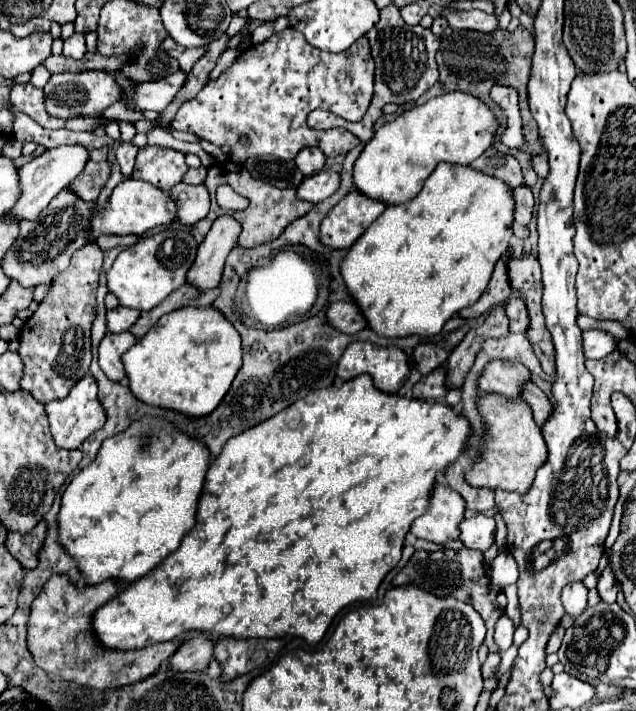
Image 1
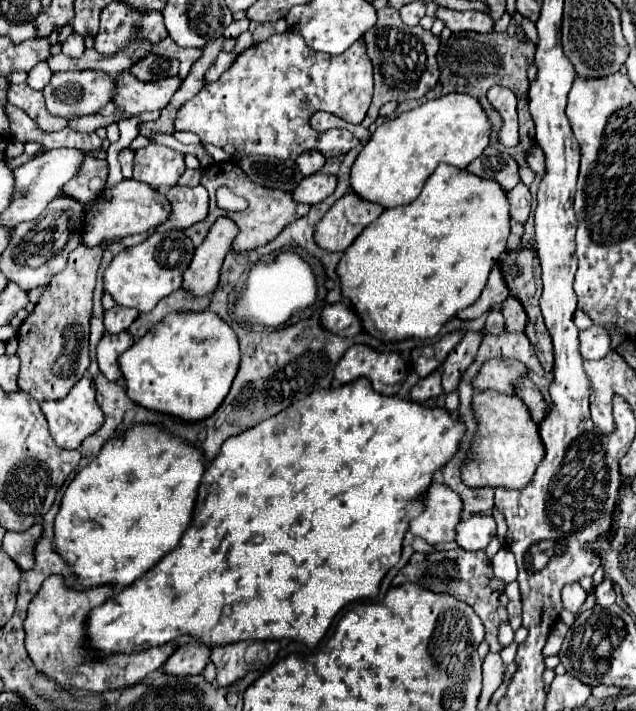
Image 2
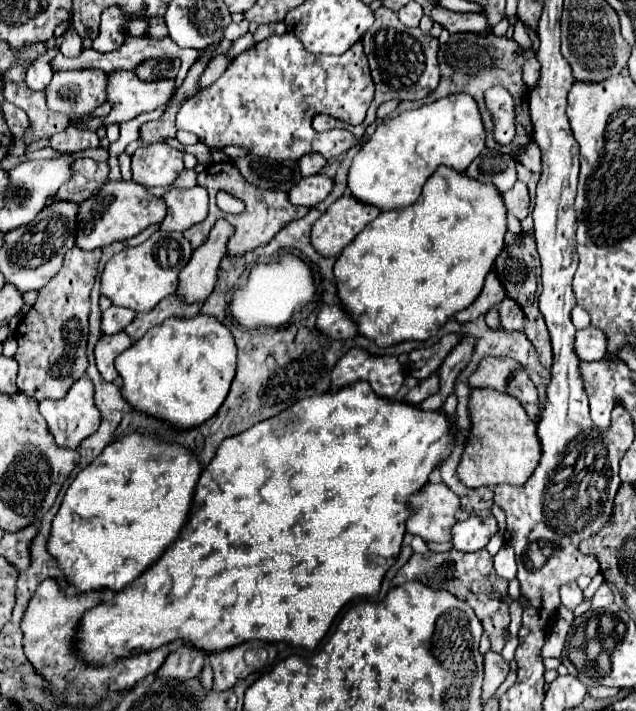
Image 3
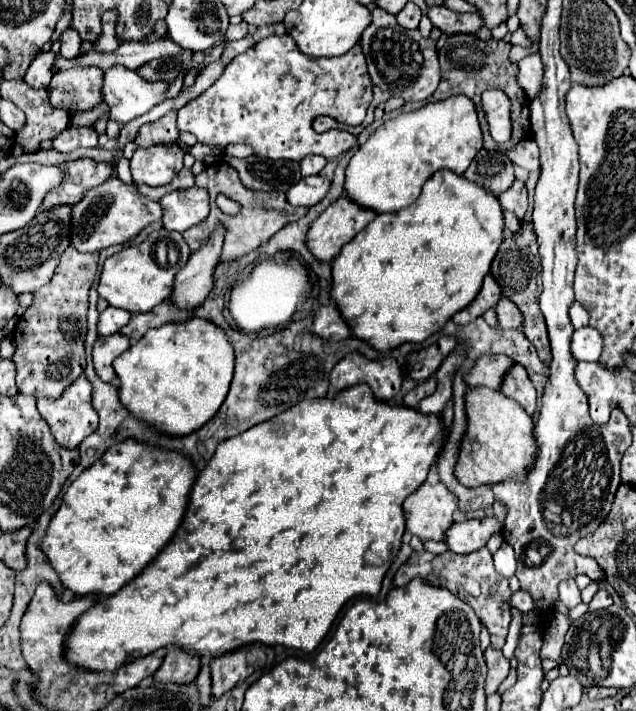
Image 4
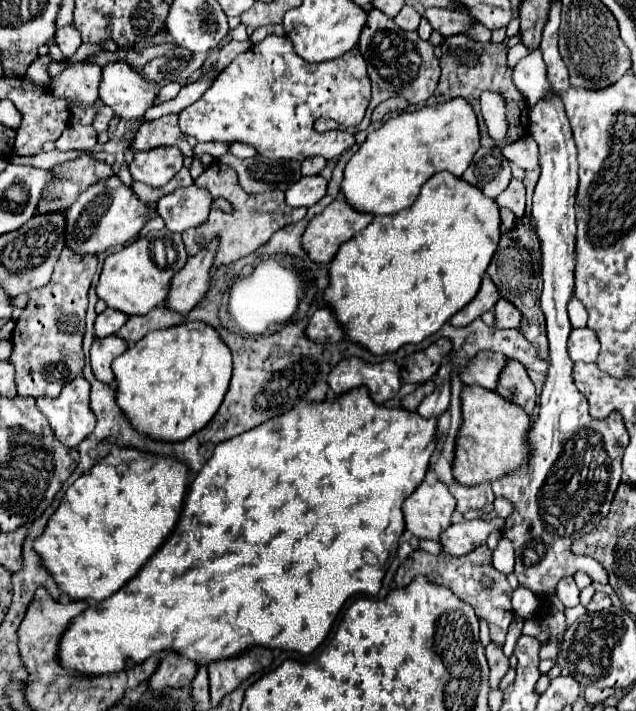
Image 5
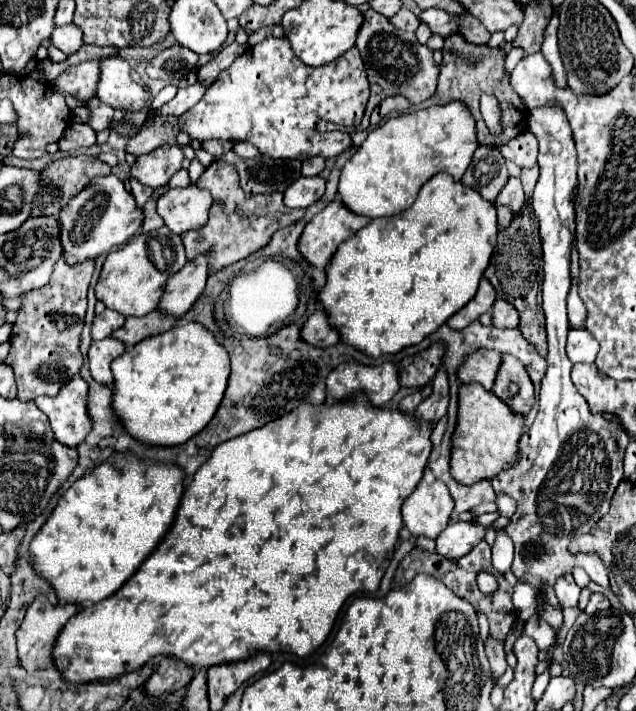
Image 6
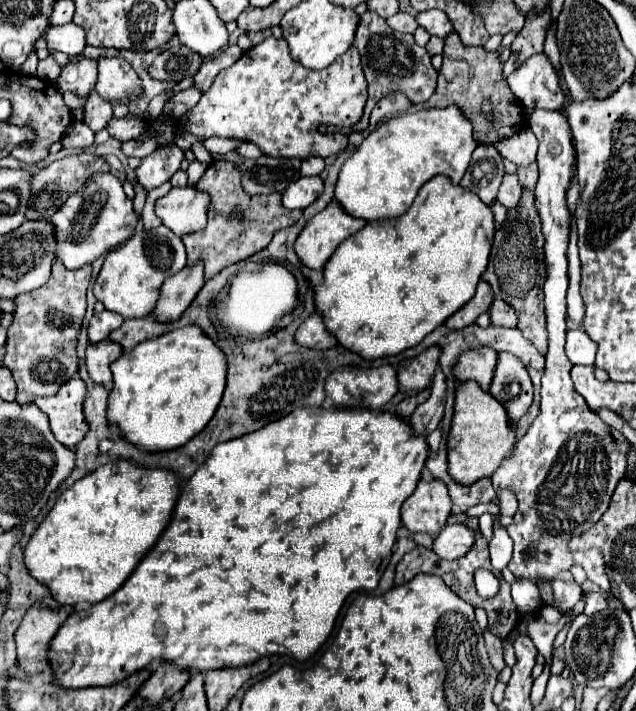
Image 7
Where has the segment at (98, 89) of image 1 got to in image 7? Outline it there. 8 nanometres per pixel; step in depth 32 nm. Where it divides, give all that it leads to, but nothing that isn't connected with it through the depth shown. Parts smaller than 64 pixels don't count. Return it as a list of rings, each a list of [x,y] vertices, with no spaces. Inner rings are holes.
[[[82,58],[76,64],[68,64],[54,84],[56,84],[58,92],[70,90],[78,96],[88,96],[96,84],[96,76],[98,76],[96,60]]]

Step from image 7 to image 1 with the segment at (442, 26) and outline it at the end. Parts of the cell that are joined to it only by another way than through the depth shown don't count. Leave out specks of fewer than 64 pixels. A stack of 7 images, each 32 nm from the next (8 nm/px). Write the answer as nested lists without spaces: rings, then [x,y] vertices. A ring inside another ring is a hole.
[[[442,8],[440,16],[448,22],[452,30],[478,30],[478,32],[494,32],[498,28],[498,18],[486,14],[482,10],[466,10],[458,12],[452,8]]]

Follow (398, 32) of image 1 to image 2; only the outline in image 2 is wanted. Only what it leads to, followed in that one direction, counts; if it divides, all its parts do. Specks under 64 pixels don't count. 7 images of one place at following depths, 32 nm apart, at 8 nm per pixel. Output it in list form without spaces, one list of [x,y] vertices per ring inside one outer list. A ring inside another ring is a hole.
[[[386,6],[386,8],[378,10],[378,20],[364,34],[364,42],[366,42],[366,52],[368,52],[368,56],[372,60],[372,68],[374,68],[374,100],[370,104],[370,110],[368,110],[364,122],[354,126],[354,124],[348,124],[336,116],[326,114],[326,112],[316,112],[310,120],[314,130],[324,132],[330,128],[346,128],[360,142],[366,142],[370,138],[368,126],[378,118],[378,110],[382,104],[386,104],[390,100],[396,100],[396,102],[418,100],[438,84],[438,76],[440,76],[438,64],[436,64],[436,52],[440,48],[438,36],[434,36],[428,30],[422,30],[420,26],[406,26],[400,20],[396,8]]]

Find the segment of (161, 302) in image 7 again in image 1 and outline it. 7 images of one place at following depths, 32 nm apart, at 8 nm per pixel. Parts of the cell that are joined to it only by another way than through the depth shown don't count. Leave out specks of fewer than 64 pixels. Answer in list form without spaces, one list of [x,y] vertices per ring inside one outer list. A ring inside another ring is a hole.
[[[220,216],[212,224],[204,242],[198,246],[196,260],[188,270],[186,282],[196,286],[196,290],[216,288],[220,284],[226,256],[234,248],[238,236],[240,236],[240,224],[232,216]]]

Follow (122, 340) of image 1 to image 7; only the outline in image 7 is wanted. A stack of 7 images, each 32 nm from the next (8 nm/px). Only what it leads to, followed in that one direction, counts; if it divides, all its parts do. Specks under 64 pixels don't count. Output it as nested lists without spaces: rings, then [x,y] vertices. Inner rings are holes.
[[[102,340],[98,344],[90,344],[86,348],[86,370],[88,376],[96,382],[96,384],[104,384],[110,386],[112,384],[112,372],[110,372],[110,364],[120,358],[122,348],[116,342],[110,340]]]

